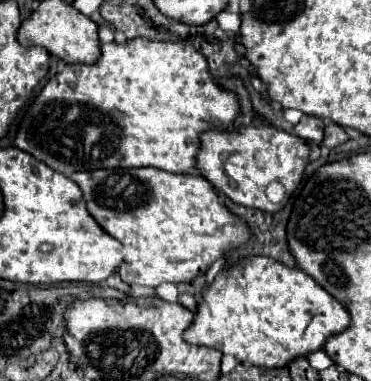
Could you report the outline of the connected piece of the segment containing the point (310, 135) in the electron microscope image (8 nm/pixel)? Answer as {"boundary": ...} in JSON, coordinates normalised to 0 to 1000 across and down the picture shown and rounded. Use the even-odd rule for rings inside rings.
{"boundary":[[[819,302],[809,312],[809,323],[792,328],[792,349],[809,354],[814,365],[825,365],[825,370],[841,370],[841,375],[863,381],[868,365],[873,365],[873,318],[852,312],[852,307],[836,307],[836,302]]]}

